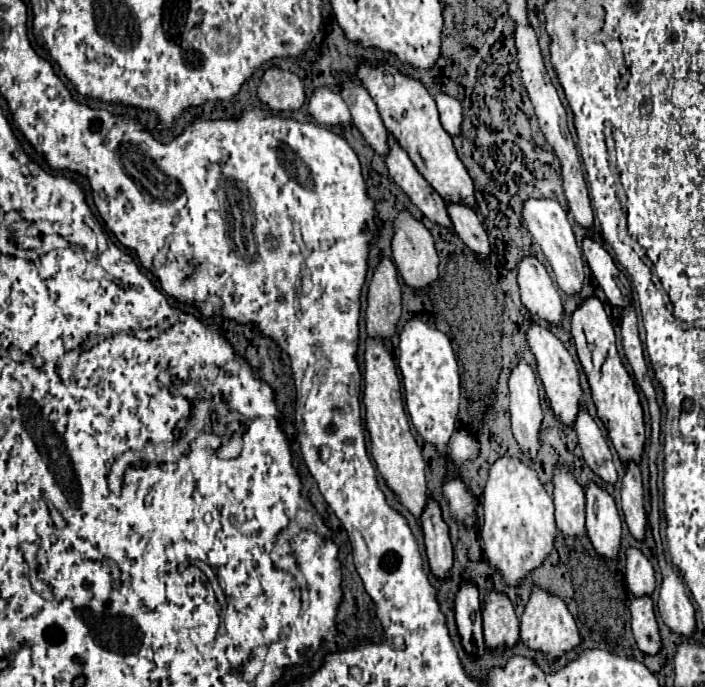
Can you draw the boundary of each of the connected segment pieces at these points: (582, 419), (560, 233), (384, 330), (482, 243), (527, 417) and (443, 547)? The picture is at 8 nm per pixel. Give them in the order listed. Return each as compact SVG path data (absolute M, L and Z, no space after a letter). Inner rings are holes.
M580 404L580 414L576 414L574 430L578 434L578 444L582 448L586 464L604 480L604 482L616 482L618 474L612 462L612 454L608 448L606 438L602 436L598 424L594 418L588 414L586 406Z
M528 198L528 200L524 200L522 218L524 218L526 228L532 234L534 242L542 248L546 260L552 264L558 286L568 294L580 292L582 282L586 278L584 264L582 264L582 252L580 252L580 248L576 244L572 226L568 222L568 216L562 210L562 206L558 204L558 200L552 200L552 198Z
M382 256L372 274L366 296L366 328L370 336L386 340L396 332L396 322L402 314L400 300L396 268L390 258Z
M446 202L446 210L454 224L456 234L464 240L464 244L470 250L474 250L476 254L482 254L482 256L488 254L490 252L488 236L486 236L486 230L484 230L482 220L476 214L476 210L470 206L464 206L460 202Z
M518 354L518 362L514 364L508 376L508 390L510 390L510 420L512 432L530 458L534 458L540 450L540 424L542 424L542 406L538 398L538 386L534 370L522 360Z
M428 496L422 512L422 530L430 570L436 578L448 578L452 568L452 544L448 538L448 524L442 520L440 504L432 496Z

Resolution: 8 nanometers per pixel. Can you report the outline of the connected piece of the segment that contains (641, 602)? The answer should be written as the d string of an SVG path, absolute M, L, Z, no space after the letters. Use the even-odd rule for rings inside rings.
M640 596L630 602L632 632L638 648L646 654L656 654L660 650L660 634L654 616L654 604L650 596Z

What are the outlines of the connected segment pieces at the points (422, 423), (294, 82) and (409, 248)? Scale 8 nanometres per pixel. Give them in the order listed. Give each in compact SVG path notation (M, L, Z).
M410 318L398 336L398 366L404 380L406 406L412 424L426 442L434 444L438 452L444 452L456 428L454 424L460 406L460 366L454 348L444 332L428 326L420 318Z
M268 68L258 84L258 98L274 112L294 110L304 104L304 86L294 72Z
M402 210L394 218L392 260L398 266L404 282L414 290L424 288L438 278L438 254L436 254L436 248L434 248L434 238L432 238L430 230L420 220L416 220L408 210Z

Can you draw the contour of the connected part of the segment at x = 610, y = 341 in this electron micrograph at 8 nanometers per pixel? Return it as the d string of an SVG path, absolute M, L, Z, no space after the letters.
M596 296L586 298L582 306L574 310L570 326L572 326L570 330L576 344L578 360L588 376L598 416L604 422L616 452L620 454L622 462L628 462L628 460L640 462L640 456L644 450L644 412L642 412L642 404L640 404L634 380L626 372L618 356L614 328L604 310L604 304Z

